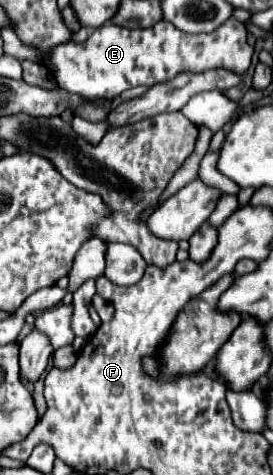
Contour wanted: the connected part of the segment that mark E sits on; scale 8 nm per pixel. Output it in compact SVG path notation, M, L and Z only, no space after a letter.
M229 18L219 30L211 34L185 34L171 22L157 22L151 28L121 28L121 26L103 26L93 30L83 44L61 44L53 48L51 58L47 60L49 70L55 72L57 84L77 94L85 100L105 98L113 100L127 88L135 86L153 86L175 78L179 72L205 72L209 68L227 68L237 74L245 74L251 58L253 46L247 44L247 30L243 22Z

